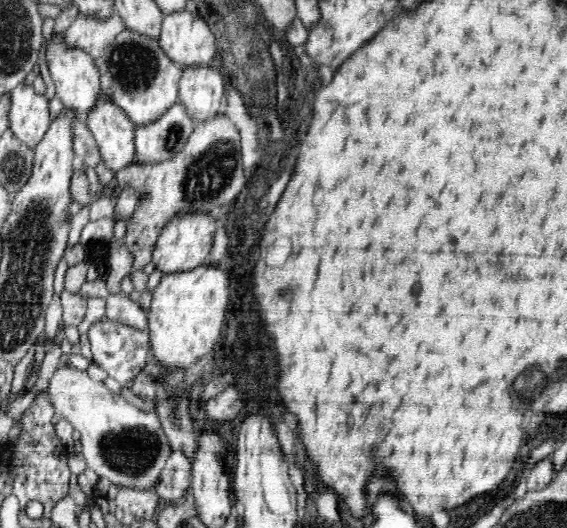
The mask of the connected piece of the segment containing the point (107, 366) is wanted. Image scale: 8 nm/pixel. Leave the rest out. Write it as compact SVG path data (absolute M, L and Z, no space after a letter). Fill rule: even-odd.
M105 320L95 324L89 331L92 361L107 371L109 377L116 379L121 387L129 389L134 384L135 376L146 366L146 355L150 351L147 331L140 331L125 324Z

